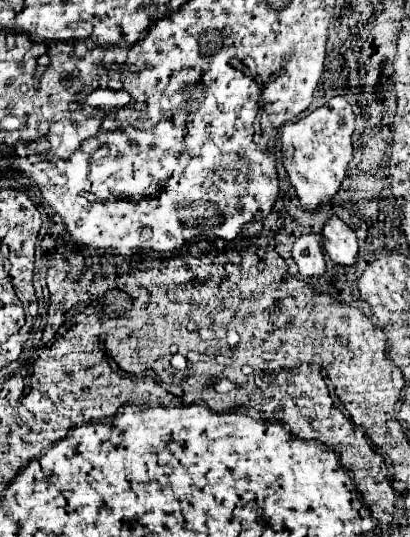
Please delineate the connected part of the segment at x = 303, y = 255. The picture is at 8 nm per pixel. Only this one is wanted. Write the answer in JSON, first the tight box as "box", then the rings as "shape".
{"box":[292,234,326,276],"shape":[[[310,234],[310,236],[300,236],[292,248],[292,258],[298,264],[298,272],[302,276],[324,276],[326,272],[326,262],[324,262],[324,250],[320,246],[320,238]]]}

